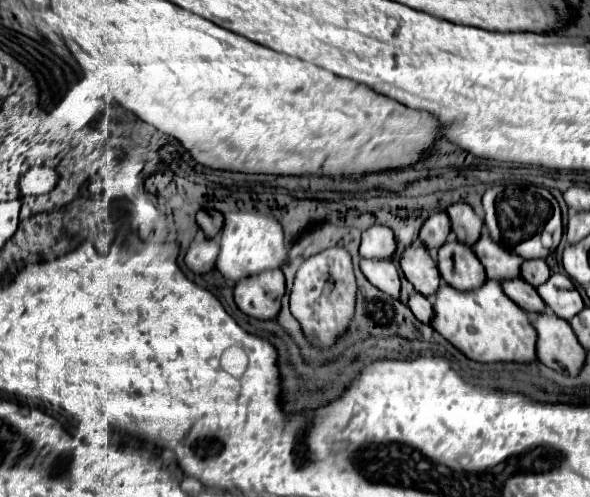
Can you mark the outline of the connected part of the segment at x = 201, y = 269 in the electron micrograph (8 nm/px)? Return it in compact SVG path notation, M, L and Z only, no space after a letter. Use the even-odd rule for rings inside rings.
M200 239L192 241L192 245L186 251L186 267L198 275L206 275L214 271L216 267L216 255L220 251L218 239Z

